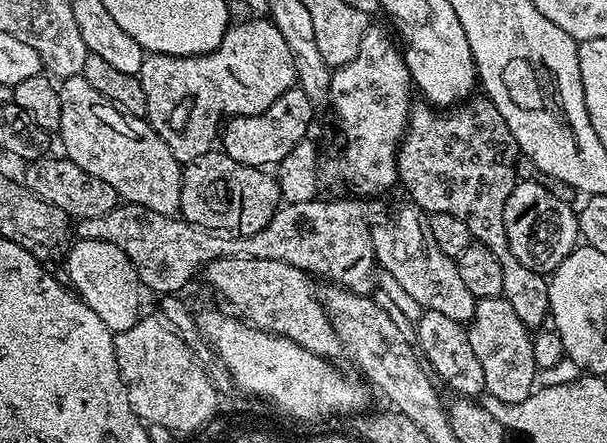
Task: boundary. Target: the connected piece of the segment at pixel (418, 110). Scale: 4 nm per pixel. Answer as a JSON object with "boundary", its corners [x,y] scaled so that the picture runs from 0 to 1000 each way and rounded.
{"boundary":[[[786,214],[738,248],[722,248],[700,230],[675,242],[674,280],[654,339],[657,415],[695,479],[750,483],[750,492],[769,501],[781,544],[802,555],[822,582],[822,600],[829,600],[825,666],[842,682],[855,727],[883,745],[906,720],[904,637],[893,616],[868,609],[842,573],[829,501],[835,447],[842,447],[842,429],[855,413],[855,336],[842,284],[829,275],[829,257],[822,257],[804,217]]]}

